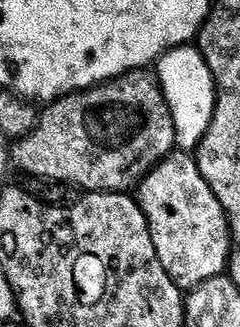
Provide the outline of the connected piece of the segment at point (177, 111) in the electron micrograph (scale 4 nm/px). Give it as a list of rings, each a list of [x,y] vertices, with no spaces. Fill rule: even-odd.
[[[193,45],[170,49],[155,65],[155,76],[167,99],[175,127],[176,148],[194,152],[209,130],[216,105],[216,85],[205,57]]]

